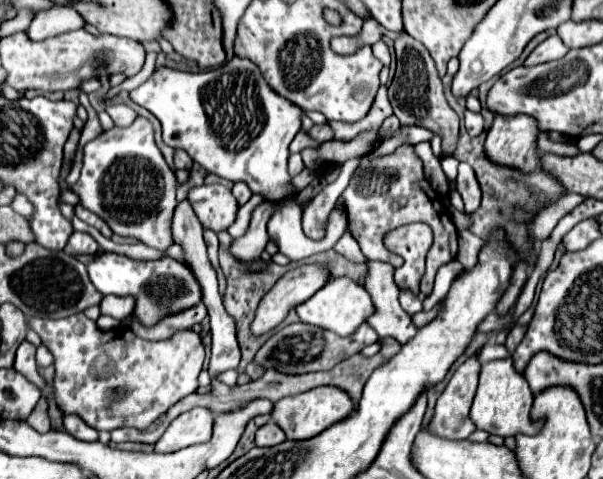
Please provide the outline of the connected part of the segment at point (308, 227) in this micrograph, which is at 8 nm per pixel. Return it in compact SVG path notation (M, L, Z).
M320 193L302 213L302 229L310 239L322 239L330 211L334 209L334 195Z

